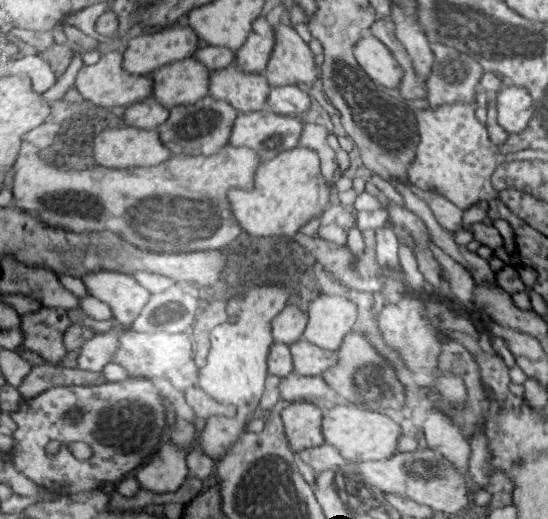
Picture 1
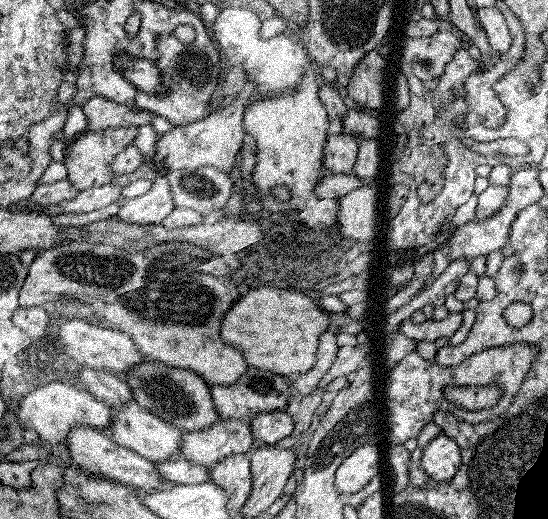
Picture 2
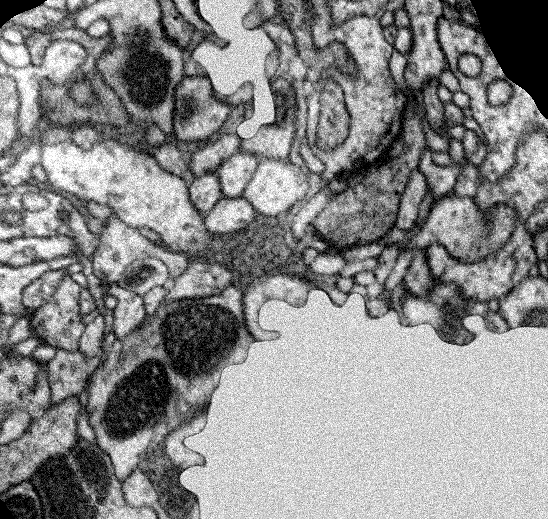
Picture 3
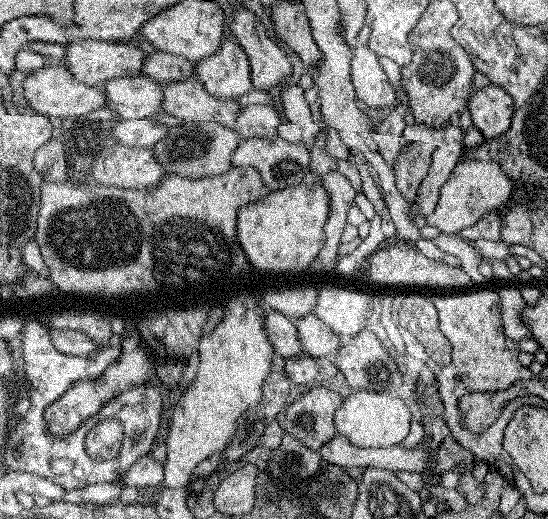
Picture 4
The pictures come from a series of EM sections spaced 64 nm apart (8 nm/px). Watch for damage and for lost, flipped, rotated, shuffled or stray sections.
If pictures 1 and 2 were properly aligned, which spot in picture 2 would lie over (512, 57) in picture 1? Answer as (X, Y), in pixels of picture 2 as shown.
(428, 508)

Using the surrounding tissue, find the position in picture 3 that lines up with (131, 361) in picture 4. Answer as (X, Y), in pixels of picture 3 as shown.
(72, 250)

